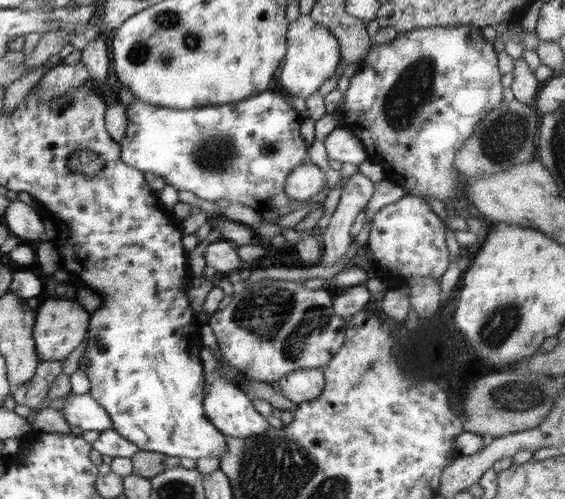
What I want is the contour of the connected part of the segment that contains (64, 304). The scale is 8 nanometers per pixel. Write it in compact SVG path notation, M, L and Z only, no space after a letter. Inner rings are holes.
M49 298L38 304L35 310L33 339L35 351L43 361L62 362L87 337L90 314L76 300Z

